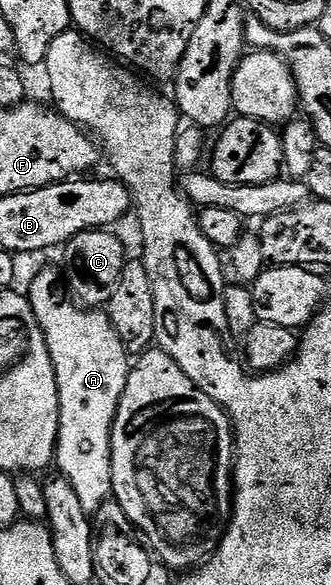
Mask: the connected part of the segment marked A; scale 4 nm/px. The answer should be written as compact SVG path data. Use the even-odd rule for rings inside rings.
M44 270L33 280L32 287L26 290L26 297L32 303L34 316L46 336L50 360L54 364L54 376L58 380L60 423L54 462L57 467L60 465L59 473L70 480L82 508L86 508L86 512L92 516L103 502L112 498L112 425L122 400L122 392L126 392L130 351L103 309L85 308L72 300L67 302L62 295L56 294L55 286L55 272Z

